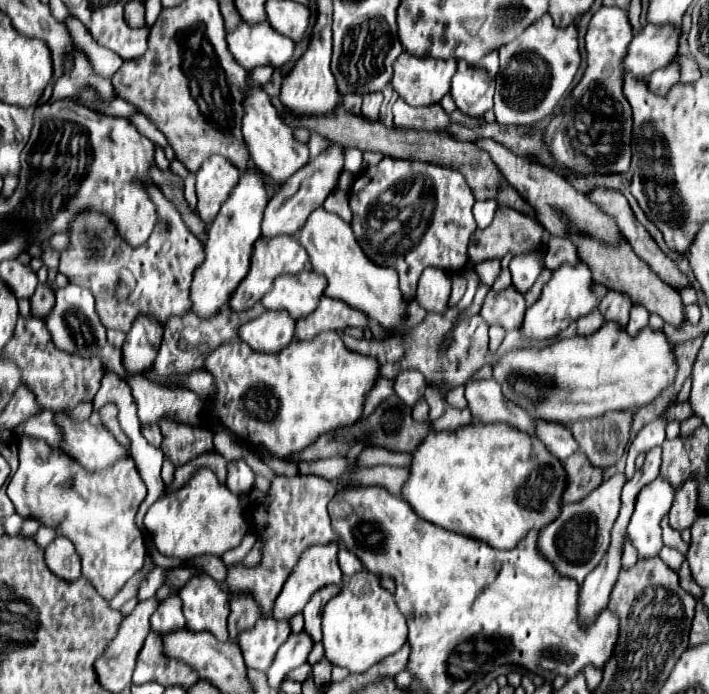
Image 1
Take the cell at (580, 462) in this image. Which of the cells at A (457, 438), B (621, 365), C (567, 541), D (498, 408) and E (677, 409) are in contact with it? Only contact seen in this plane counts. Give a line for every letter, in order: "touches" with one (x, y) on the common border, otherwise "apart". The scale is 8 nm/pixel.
A: touches (565, 482)
B: apart
C: touches (583, 497)
D: apart
E: apart

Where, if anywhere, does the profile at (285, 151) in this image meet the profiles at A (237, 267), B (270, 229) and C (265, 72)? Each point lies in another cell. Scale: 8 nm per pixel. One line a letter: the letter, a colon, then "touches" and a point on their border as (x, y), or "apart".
A: touches (258, 170)
B: touches (293, 173)
C: touches (254, 82)

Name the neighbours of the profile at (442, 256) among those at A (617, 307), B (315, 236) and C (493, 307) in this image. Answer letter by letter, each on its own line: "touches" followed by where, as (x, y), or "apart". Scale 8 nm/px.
A: apart
B: touches (376, 262)
C: apart

